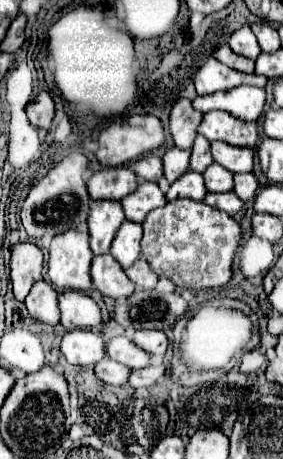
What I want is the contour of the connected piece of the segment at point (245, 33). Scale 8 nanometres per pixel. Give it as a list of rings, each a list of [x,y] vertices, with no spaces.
[[[248,25],[240,27],[238,31],[234,31],[230,41],[228,41],[228,45],[230,45],[230,49],[234,53],[238,53],[242,57],[248,57],[248,59],[256,59],[260,55],[260,45],[258,45],[258,41],[256,41],[256,37],[250,31]]]

